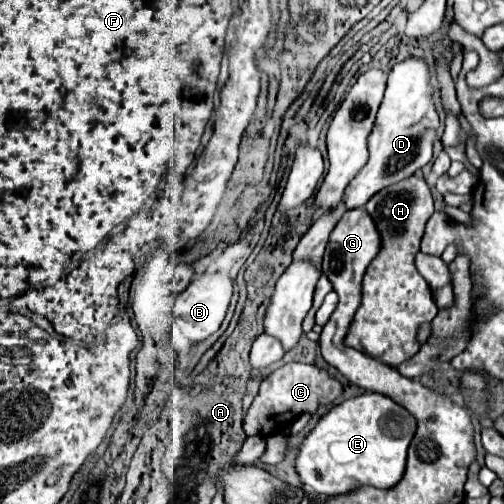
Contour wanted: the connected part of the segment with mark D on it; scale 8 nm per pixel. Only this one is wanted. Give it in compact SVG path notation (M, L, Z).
M409 58L393 66L385 98L379 106L375 126L367 138L369 160L361 172L345 188L345 206L361 208L371 196L409 178L415 170L423 168L433 154L433 138L439 128L439 116L433 106L433 88L429 84L429 68L419 58Z

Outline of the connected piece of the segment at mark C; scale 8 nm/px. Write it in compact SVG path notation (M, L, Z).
M291 362L281 368L277 368L273 374L269 374L261 386L259 394L255 396L247 420L243 424L247 436L271 436L283 432L299 414L315 414L319 406L333 402L343 392L343 386L339 380L327 374L327 370L321 370L313 364L299 364Z

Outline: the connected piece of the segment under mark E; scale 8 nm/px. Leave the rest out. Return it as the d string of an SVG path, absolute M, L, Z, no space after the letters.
M369 392L333 406L303 440L297 474L319 496L343 496L363 484L393 488L405 472L407 448L415 434L415 418L391 398Z

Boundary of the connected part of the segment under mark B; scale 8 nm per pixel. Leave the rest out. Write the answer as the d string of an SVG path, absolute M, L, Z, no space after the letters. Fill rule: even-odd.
M201 274L199 278L195 278L175 300L175 308L173 308L173 316L177 326L181 328L181 332L191 340L191 342L201 342L207 336L211 336L213 332L219 330L229 300L231 300L231 278L227 274Z

